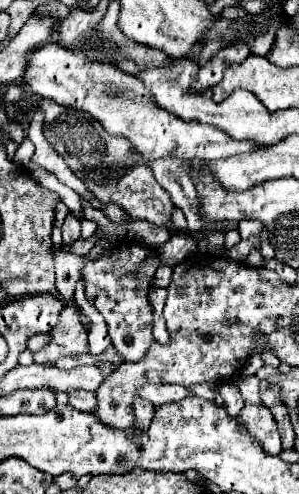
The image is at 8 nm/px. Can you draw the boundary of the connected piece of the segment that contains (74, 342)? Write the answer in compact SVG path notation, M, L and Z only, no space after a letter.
M65 303L57 325L49 333L49 345L35 353L35 363L43 365L47 361L57 361L61 355L87 353L87 331L79 307Z

